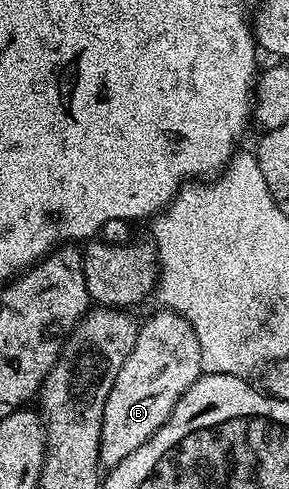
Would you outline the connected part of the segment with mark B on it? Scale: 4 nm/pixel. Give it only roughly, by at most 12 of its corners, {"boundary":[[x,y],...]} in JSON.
{"boundary":[[168,307],[138,328],[107,395],[106,470],[167,423],[203,372]]}

